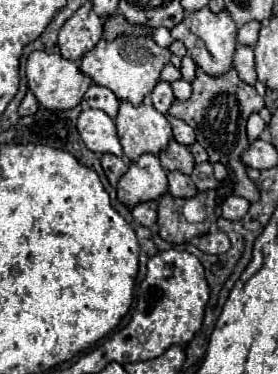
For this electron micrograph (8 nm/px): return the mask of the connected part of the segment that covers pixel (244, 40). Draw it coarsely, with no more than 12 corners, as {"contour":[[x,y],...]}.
{"contour":[[249,22],[239,28],[237,42],[255,46],[259,22]]}

